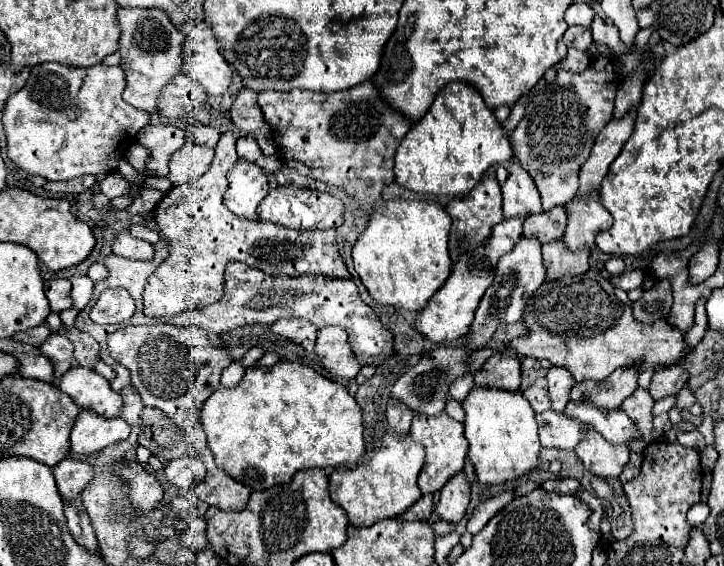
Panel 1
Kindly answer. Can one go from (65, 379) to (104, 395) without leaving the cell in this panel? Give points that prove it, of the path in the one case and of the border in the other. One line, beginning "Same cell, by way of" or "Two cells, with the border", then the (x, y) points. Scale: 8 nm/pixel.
Same cell, by way of (84, 387)

